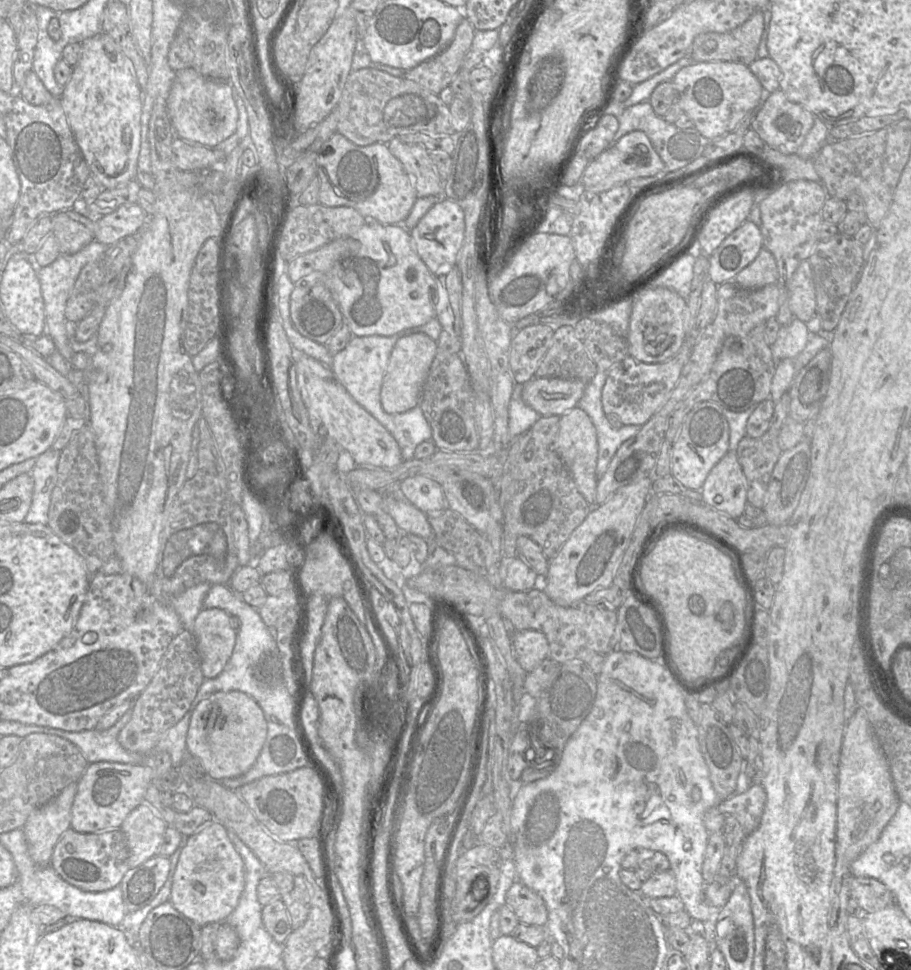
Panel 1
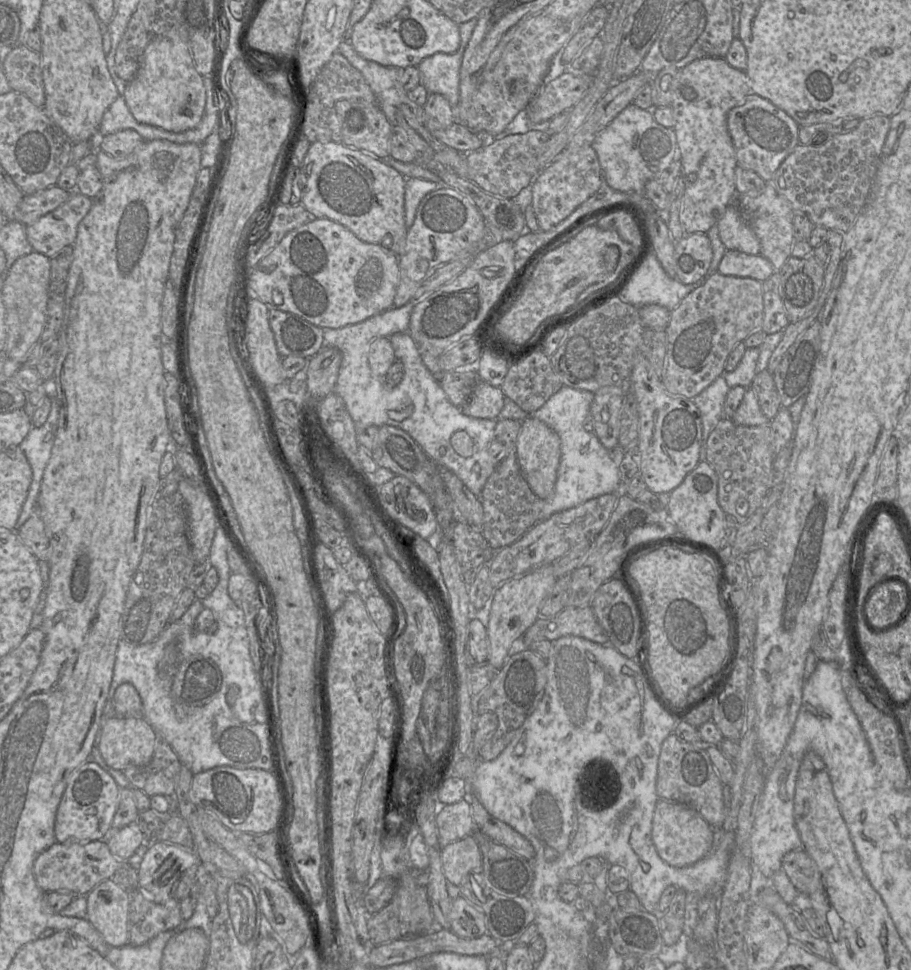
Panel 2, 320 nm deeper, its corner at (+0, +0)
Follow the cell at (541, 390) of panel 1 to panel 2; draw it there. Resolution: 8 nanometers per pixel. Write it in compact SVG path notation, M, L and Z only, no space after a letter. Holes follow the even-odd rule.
M480 380L469 401L460 409L464 414L474 418L498 420L505 398L500 387L492 386Z

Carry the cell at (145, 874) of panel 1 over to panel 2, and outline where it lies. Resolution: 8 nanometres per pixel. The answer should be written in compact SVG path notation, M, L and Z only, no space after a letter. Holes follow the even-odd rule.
M106 879L96 885L86 896L86 919L102 934L111 947L128 943L128 911L130 893Z

